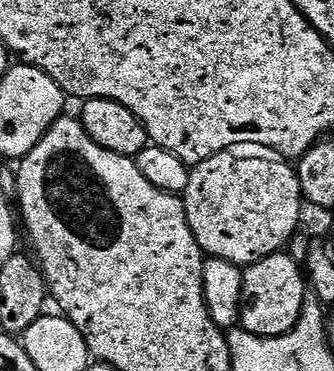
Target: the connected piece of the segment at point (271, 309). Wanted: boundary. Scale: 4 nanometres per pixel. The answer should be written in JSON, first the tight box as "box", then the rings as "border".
{"box":[240,251,308,337],"border":[[[279,251],[263,257],[261,261],[255,261],[253,265],[245,270],[242,279],[242,296],[244,308],[240,313],[240,325],[247,333],[255,333],[261,337],[284,337],[293,334],[302,318],[302,308],[308,303],[308,280],[303,266],[298,266],[294,257],[289,257],[289,252]]]}

